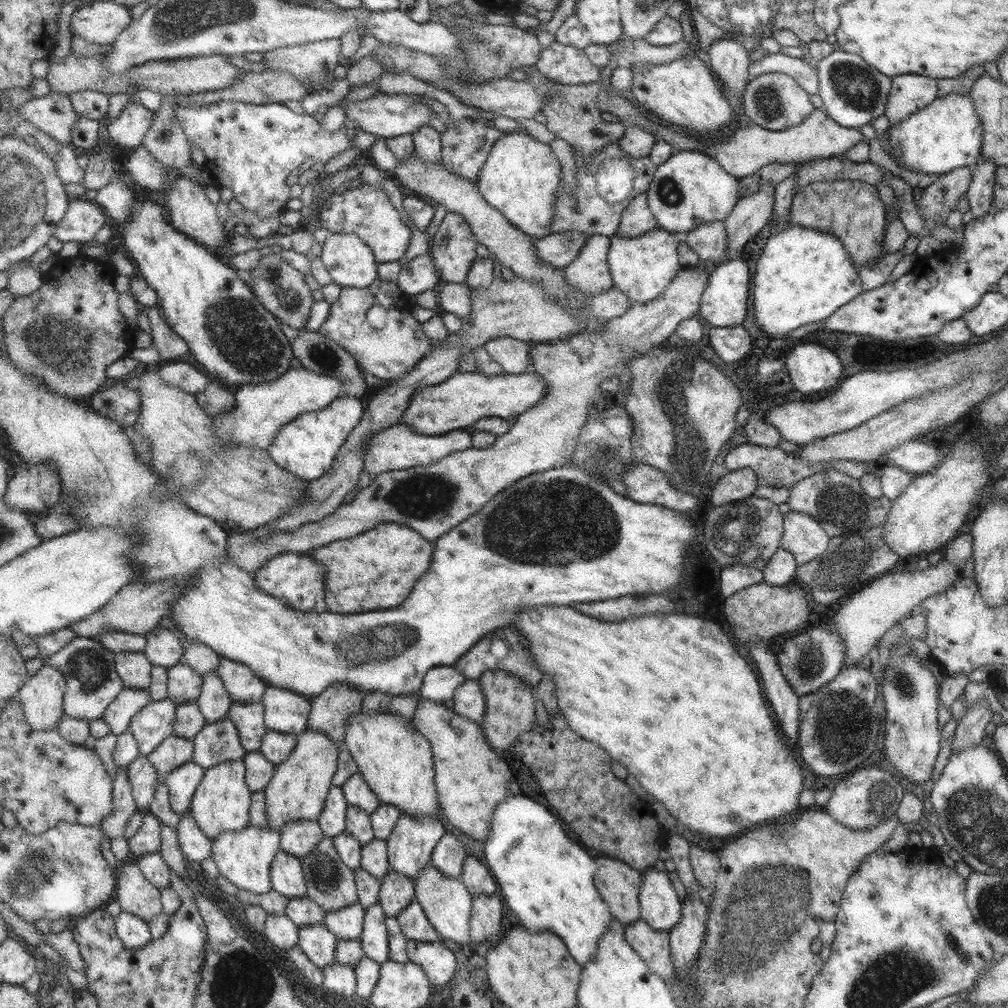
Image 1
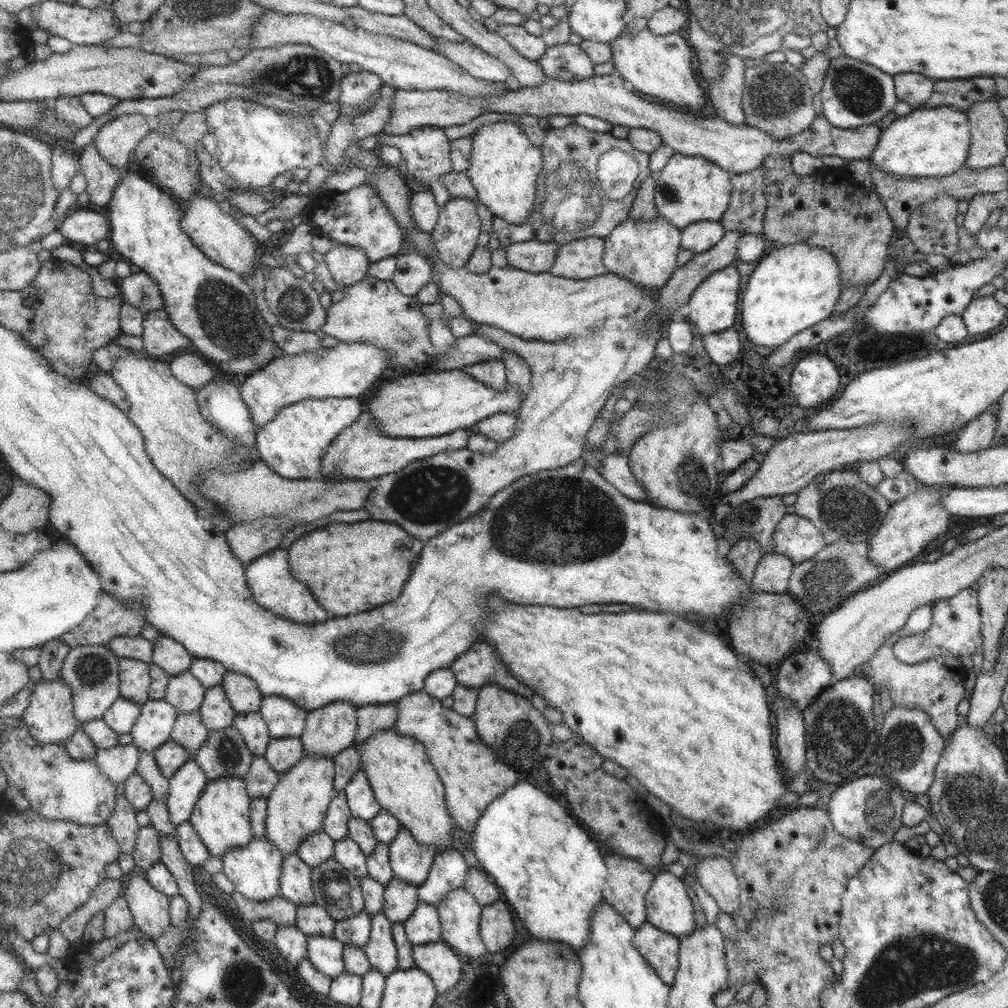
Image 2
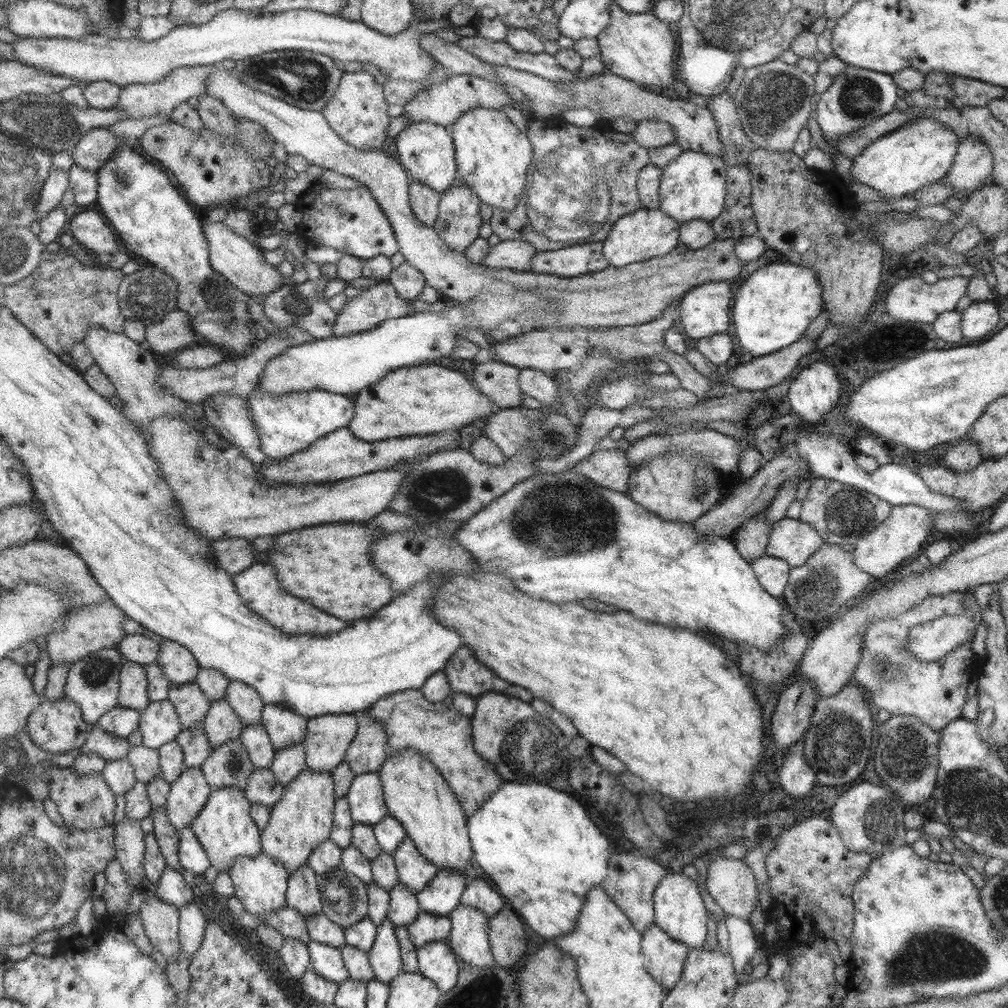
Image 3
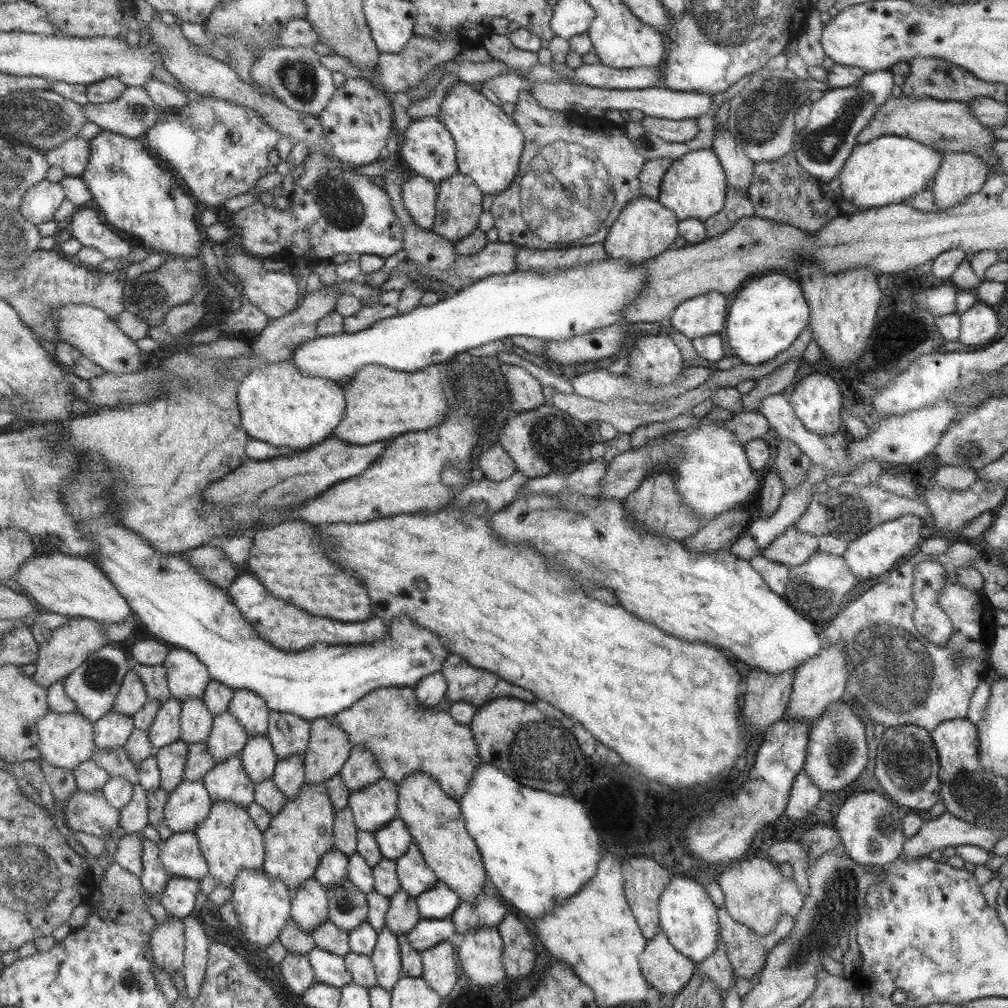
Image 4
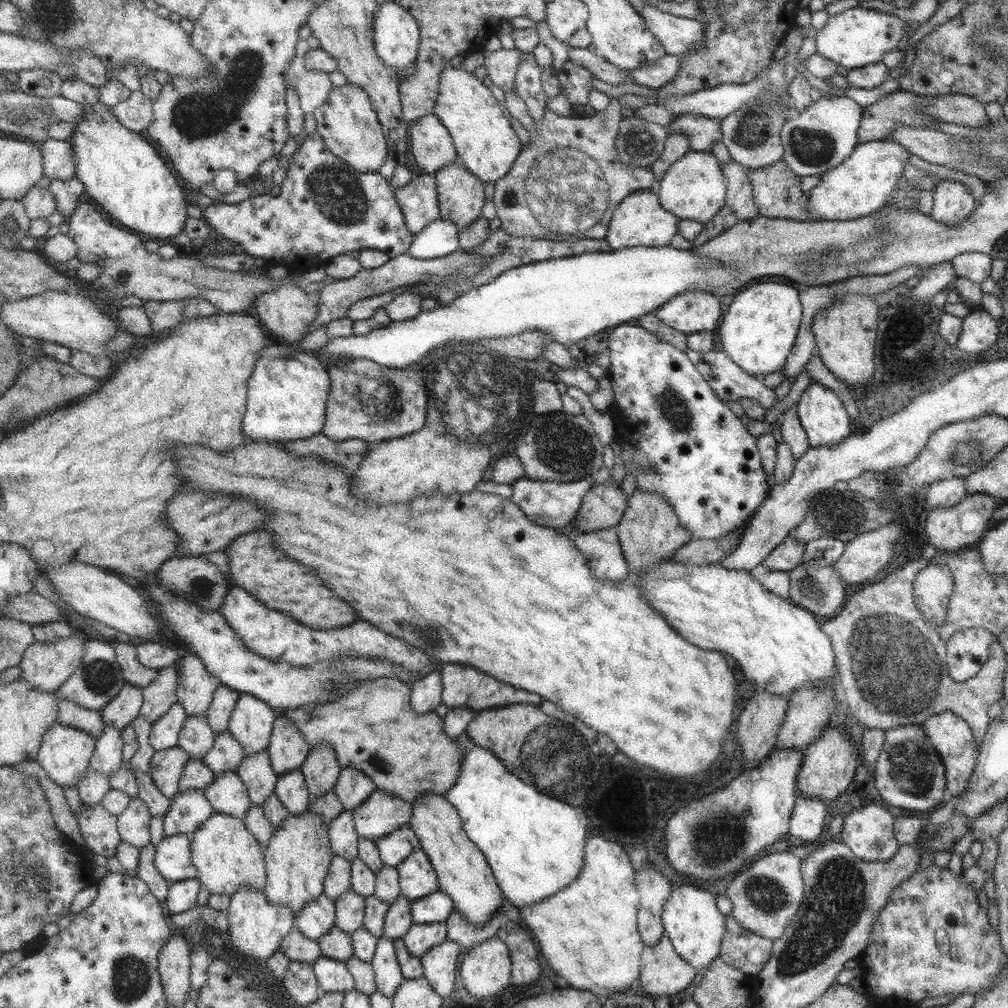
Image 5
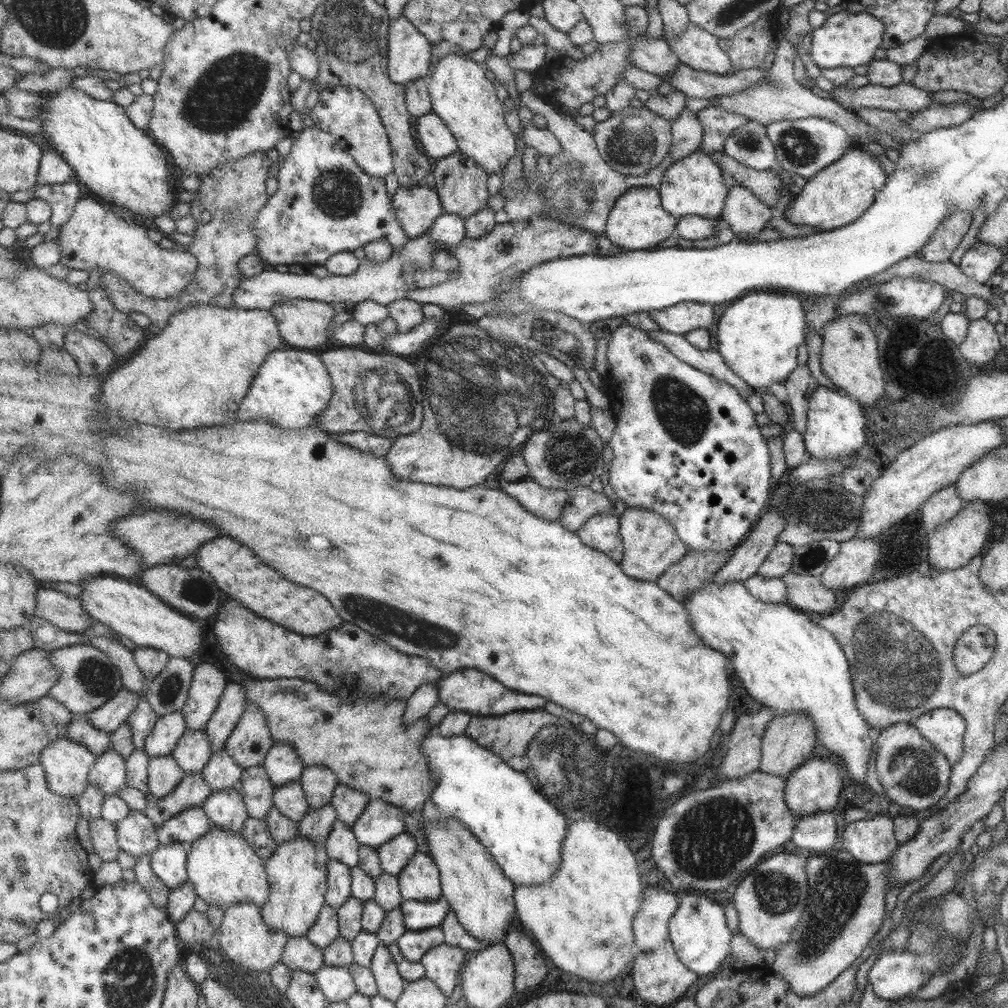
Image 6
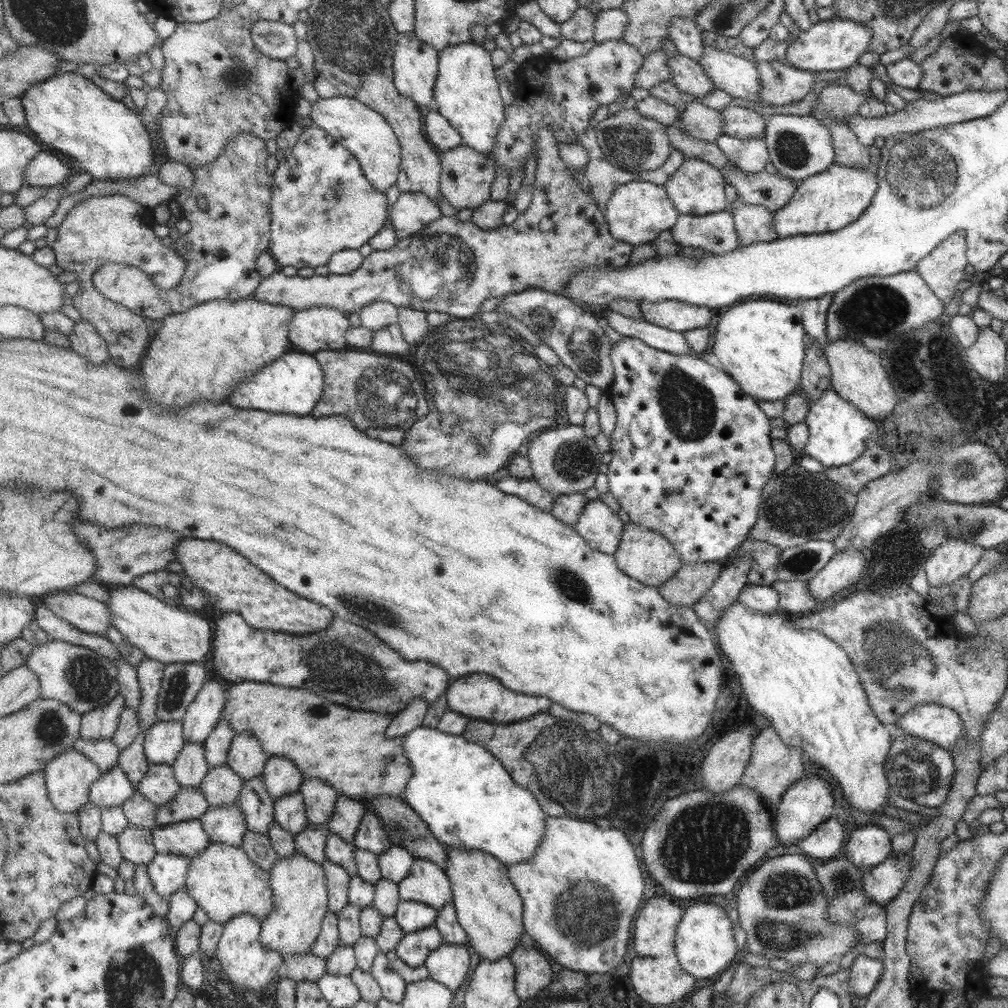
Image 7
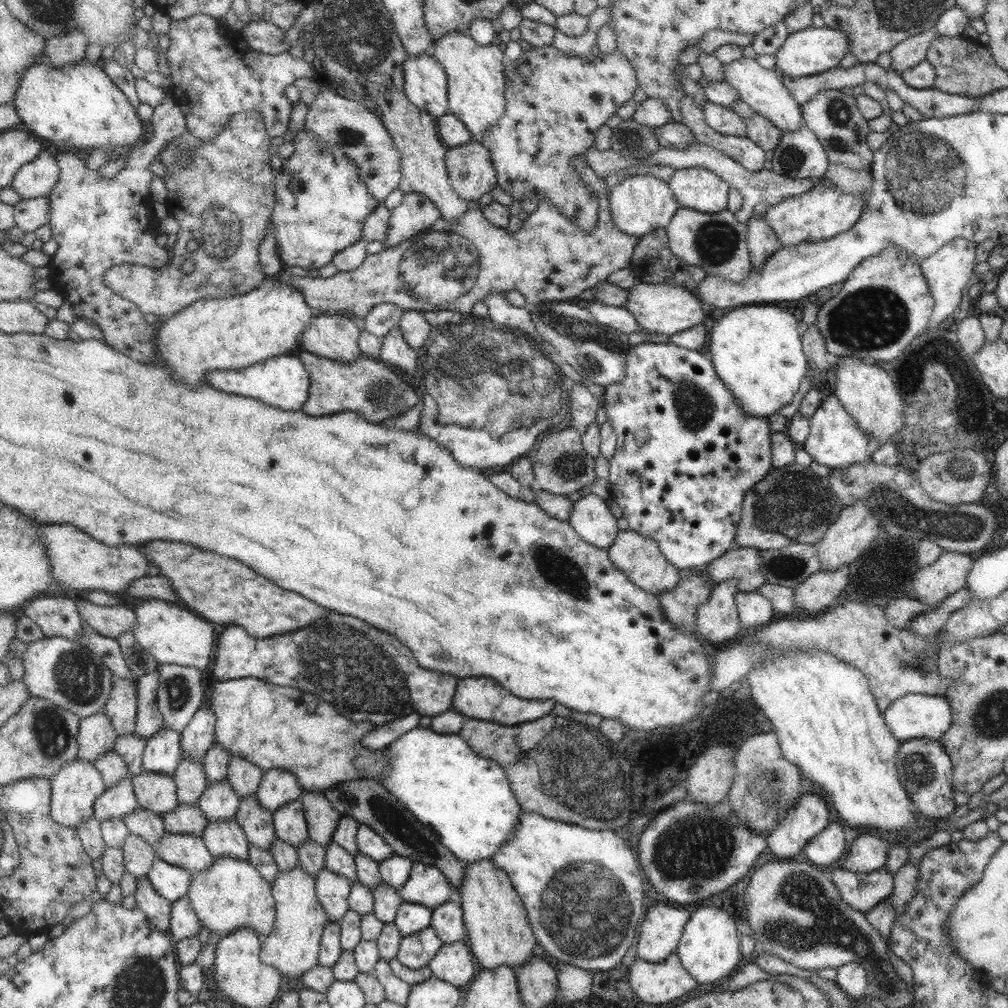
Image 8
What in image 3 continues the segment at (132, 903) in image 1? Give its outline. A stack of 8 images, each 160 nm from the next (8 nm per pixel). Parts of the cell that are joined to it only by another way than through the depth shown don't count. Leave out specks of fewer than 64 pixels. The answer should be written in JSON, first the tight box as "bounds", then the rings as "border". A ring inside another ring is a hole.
{"bounds":[139,893,182,961],"border":[[[146,893],[146,901],[139,914],[145,935],[153,948],[159,950],[168,961],[175,958],[182,950],[180,909],[162,901],[156,893]]]}

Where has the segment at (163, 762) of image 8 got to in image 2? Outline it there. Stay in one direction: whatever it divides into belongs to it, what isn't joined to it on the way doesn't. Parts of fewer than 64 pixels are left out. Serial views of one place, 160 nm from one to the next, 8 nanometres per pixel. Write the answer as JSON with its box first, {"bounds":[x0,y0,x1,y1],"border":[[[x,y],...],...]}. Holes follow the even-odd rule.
{"bounds":[130,699,178,754],"border":[[[149,699],[142,705],[141,716],[130,733],[141,752],[154,754],[158,748],[172,741],[178,719],[178,708],[170,701]]]}

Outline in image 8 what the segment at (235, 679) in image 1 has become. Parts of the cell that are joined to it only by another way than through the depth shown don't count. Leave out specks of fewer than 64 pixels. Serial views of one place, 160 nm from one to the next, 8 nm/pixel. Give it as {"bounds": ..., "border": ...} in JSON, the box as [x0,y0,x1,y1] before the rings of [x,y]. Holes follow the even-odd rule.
{"bounds":[228,756,265,798],"border":[[[232,756],[229,766],[228,781],[239,798],[247,798],[258,793],[265,772],[253,762],[241,756]]]}

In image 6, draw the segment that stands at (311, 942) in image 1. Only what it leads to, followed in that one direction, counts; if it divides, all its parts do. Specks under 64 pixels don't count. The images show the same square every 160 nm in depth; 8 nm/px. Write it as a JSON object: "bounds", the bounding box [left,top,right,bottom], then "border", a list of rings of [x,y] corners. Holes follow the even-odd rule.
{"bounds":[315,965,358,1003],"border":[[[323,965],[323,968],[318,970],[315,975],[319,986],[323,989],[330,1003],[346,1002],[358,992],[358,985],[349,966],[334,967]]]}

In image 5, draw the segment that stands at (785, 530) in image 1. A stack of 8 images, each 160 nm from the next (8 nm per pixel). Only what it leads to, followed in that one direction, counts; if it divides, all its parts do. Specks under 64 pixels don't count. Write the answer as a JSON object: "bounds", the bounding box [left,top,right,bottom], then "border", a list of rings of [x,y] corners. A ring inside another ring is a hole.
{"bounds":[762,534,806,572],"border":[[[789,534],[778,547],[763,559],[762,564],[774,571],[789,572],[801,564],[805,550],[806,544],[791,538]]]}

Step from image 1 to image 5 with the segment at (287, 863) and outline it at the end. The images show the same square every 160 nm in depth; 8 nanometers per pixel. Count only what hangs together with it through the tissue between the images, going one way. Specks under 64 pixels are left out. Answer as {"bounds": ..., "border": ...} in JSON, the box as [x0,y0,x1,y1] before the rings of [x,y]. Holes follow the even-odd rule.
{"bounds":[295,893,336,941],"border":[[[323,893],[295,915],[296,929],[307,938],[318,941],[336,926],[336,900]]]}

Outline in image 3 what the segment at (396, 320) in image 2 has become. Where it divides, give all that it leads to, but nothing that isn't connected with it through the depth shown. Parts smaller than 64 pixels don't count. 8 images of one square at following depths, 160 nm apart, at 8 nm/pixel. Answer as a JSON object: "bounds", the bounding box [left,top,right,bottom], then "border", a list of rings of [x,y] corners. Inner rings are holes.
{"bounds":[333,281,415,336],"border":[[[389,281],[375,284],[365,290],[360,295],[347,298],[346,308],[341,310],[338,314],[339,318],[335,324],[333,336],[351,336],[355,333],[367,332],[371,329],[378,328],[387,320],[404,318],[405,316],[415,315],[414,307],[411,304],[413,301],[408,301],[400,297],[395,286],[391,285]]]}

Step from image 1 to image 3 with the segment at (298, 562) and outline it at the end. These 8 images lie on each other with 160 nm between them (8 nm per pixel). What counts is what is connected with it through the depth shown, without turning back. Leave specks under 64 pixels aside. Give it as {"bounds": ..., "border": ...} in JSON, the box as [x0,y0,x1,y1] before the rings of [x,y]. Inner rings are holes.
{"bounds":[234,563,350,636],"border":[[[255,563],[246,571],[236,574],[234,579],[238,593],[246,600],[249,608],[274,624],[283,633],[293,636],[309,633],[326,635],[342,631],[350,625],[349,621],[338,619],[331,613],[321,612],[314,604],[309,604],[285,590],[278,579],[276,568],[271,563]]]}

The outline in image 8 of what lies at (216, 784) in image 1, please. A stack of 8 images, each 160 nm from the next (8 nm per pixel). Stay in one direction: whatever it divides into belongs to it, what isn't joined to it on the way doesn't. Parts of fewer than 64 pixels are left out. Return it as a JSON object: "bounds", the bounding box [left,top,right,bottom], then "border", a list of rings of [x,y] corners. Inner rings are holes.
{"bounds":[188,858,278,938],"border":[[[219,858],[207,872],[197,872],[192,880],[188,896],[202,924],[210,931],[227,936],[240,928],[251,927],[267,938],[274,930],[278,909],[272,884],[249,861]]]}

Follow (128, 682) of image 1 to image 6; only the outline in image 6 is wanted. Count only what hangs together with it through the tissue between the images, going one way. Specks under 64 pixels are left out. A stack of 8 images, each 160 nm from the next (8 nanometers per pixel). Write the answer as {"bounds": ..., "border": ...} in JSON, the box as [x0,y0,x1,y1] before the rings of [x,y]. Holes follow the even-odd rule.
{"bounds":[87,687,141,735],"border":[[[123,687],[118,695],[114,696],[107,704],[87,714],[90,720],[89,724],[93,724],[95,728],[112,735],[123,724],[128,723],[131,714],[138,709],[141,701],[141,694],[131,692]]]}

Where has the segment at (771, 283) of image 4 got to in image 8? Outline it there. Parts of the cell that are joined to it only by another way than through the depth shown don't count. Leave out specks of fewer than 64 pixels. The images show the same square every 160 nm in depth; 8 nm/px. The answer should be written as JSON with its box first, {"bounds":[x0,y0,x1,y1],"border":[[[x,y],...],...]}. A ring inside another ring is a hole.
{"bounds":[709,306,808,418],"border":[[[743,306],[725,314],[711,330],[709,336],[709,358],[714,364],[717,376],[726,384],[731,396],[749,416],[767,418],[775,414],[777,408],[785,406],[799,390],[801,380],[805,380],[808,362],[801,352],[801,341],[797,332],[797,320],[793,314],[777,306]]]}

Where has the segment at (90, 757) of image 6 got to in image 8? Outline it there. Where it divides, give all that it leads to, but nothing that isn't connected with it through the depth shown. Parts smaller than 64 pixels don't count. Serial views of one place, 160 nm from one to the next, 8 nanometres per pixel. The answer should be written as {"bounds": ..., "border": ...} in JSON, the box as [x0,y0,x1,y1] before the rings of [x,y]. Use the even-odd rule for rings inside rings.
{"bounds":[52,760,109,828],"border":[[[73,760],[53,776],[52,817],[63,826],[78,828],[84,821],[95,816],[95,804],[107,792],[109,786],[94,762]]]}

